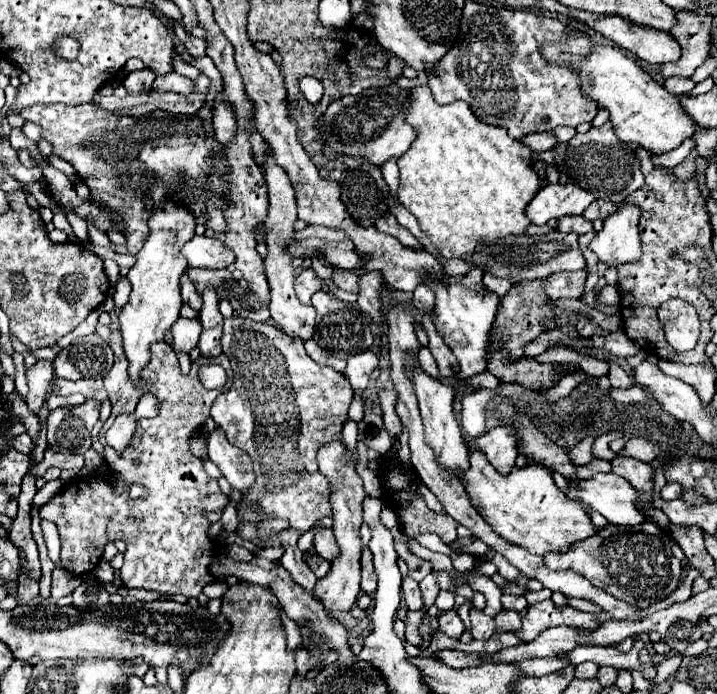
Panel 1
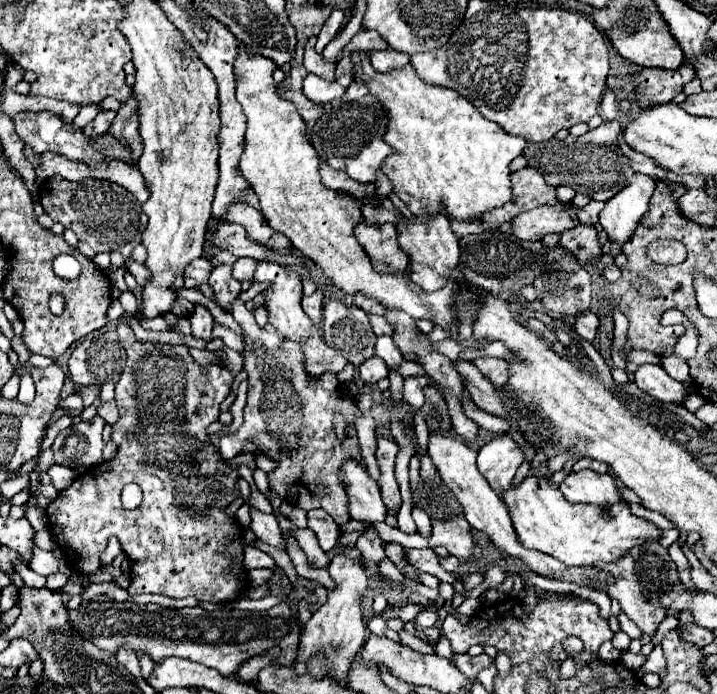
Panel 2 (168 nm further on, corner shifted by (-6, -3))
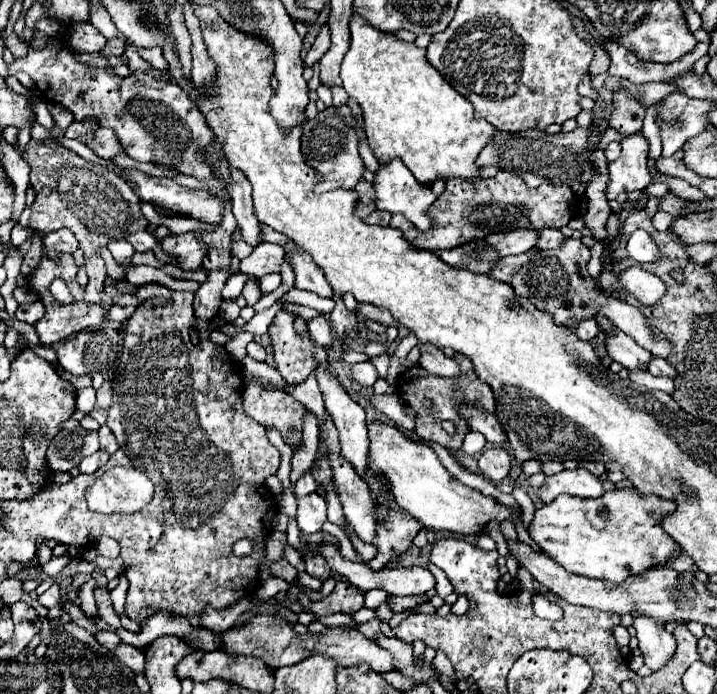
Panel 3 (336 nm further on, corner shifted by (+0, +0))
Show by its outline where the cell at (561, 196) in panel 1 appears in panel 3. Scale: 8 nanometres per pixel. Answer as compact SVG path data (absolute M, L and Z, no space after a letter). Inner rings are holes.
M533 227L527 229L515 229L515 231L505 231L505 233L493 233L487 237L487 241L497 247L501 257L507 255L519 255L523 251L529 251L535 247L539 241L539 231Z

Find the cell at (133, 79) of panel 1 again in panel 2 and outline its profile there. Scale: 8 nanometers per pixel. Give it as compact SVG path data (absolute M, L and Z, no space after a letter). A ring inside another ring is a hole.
M131 96L119 110L117 116L109 128L109 134L115 134L119 142L127 142L131 146L131 158L139 160L143 152L143 142L139 136L139 108L137 108L137 98Z

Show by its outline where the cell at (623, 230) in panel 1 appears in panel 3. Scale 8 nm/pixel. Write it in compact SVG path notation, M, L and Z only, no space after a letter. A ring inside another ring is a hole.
M635 133L625 137L621 147L621 157L609 163L609 183L605 191L607 201L615 201L621 193L645 191L653 179L647 163L647 139L641 133Z

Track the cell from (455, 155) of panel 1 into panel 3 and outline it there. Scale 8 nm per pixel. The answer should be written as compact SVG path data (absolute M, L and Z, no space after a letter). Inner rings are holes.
M359 15L351 19L351 47L341 63L341 81L343 89L349 97L353 97L361 109L365 119L365 133L369 139L369 147L381 165L389 165L395 159L401 159L407 169L415 175L419 183L431 185L437 179L479 179L481 165L477 165L477 157L493 141L495 127L485 119L475 119L473 105L449 87L449 83L433 69L425 59L425 49L415 47L413 43L405 43L395 39L391 33L377 31L369 23L365 23Z

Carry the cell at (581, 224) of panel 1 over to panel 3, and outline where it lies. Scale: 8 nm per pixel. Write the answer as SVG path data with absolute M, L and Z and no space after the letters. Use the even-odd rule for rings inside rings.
M541 229L541 239L537 241L537 249L555 249L561 247L561 243L567 237L559 229Z

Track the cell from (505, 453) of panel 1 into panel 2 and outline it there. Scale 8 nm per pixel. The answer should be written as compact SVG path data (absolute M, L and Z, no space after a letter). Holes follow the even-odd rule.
M507 434L487 442L477 454L479 472L487 478L487 482L491 482L491 488L497 490L499 496L503 490L509 490L521 462L523 452Z

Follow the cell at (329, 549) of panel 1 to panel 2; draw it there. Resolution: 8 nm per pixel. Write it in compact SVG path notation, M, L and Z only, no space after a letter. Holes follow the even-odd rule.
M309 510L307 512L307 520L309 520L309 528L319 538L321 548L325 552L333 550L337 540L339 540L339 526L337 526L337 522L325 510Z

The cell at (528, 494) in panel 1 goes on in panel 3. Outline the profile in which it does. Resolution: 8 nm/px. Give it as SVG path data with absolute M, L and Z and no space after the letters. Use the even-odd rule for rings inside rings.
M611 489L597 499L559 495L555 501L535 509L527 531L539 549L563 565L567 571L621 583L621 579L627 579L629 575L637 575L655 565L665 565L667 559L679 551L679 545L661 529L661 517L669 511L673 511L673 501L663 501L653 495L641 497L637 489Z

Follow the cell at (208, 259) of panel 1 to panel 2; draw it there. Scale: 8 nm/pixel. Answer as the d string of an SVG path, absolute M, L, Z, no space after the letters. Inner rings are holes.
M239 258L235 264L233 264L233 276L239 280L239 282L251 282L253 278L253 272L255 272L255 258Z

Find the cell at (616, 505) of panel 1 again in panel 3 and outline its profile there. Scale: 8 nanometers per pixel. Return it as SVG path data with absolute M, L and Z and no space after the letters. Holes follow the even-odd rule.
M573 469L547 477L543 487L539 489L539 497L543 503L551 503L561 493L575 497L599 497L605 493L605 489L601 479L587 469Z

